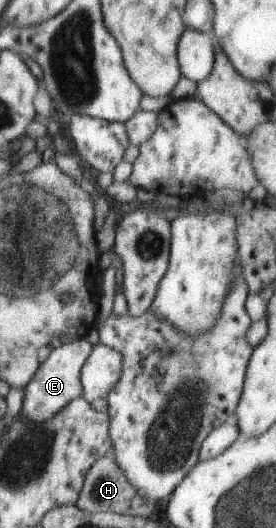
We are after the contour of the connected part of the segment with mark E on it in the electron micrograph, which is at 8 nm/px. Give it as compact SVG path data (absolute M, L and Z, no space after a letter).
M86 337L68 340L65 344L53 349L24 388L25 395L19 414L29 423L46 423L72 400L81 397L81 369L92 350L93 346Z

